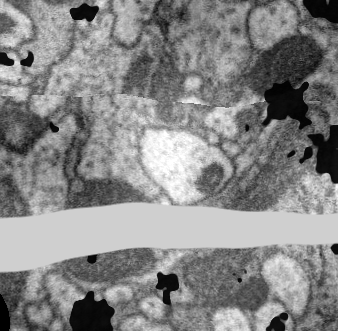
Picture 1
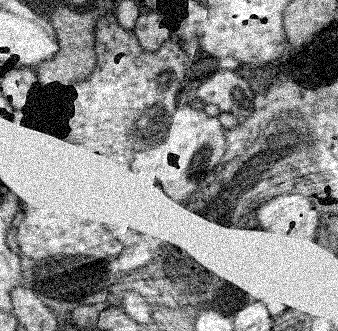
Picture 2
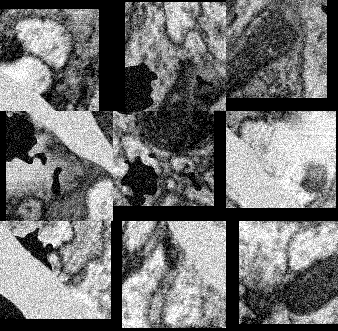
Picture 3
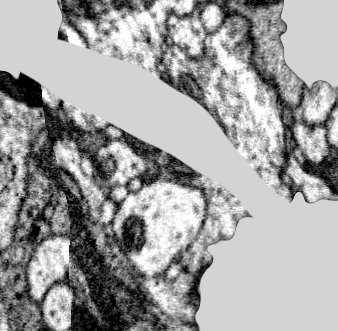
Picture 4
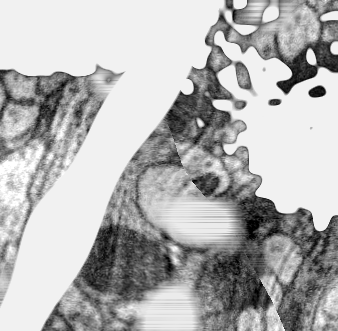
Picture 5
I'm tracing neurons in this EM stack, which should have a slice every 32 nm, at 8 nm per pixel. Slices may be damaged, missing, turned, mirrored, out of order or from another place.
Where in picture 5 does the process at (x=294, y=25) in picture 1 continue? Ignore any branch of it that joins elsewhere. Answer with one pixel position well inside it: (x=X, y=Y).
(x=300, y=29)

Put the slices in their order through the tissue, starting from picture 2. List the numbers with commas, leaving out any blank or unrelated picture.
2, 4, 3, 1, 5

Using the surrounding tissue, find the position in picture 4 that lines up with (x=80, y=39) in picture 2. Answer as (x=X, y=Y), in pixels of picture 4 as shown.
(x=269, y=31)

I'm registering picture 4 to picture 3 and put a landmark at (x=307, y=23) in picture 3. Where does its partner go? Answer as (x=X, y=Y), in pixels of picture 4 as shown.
(x=20, y=144)

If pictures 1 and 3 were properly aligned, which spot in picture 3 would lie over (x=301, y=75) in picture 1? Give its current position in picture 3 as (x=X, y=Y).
(x=327, y=295)

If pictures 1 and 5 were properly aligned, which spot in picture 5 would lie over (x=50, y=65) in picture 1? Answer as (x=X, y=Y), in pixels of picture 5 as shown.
(x=63, y=82)

